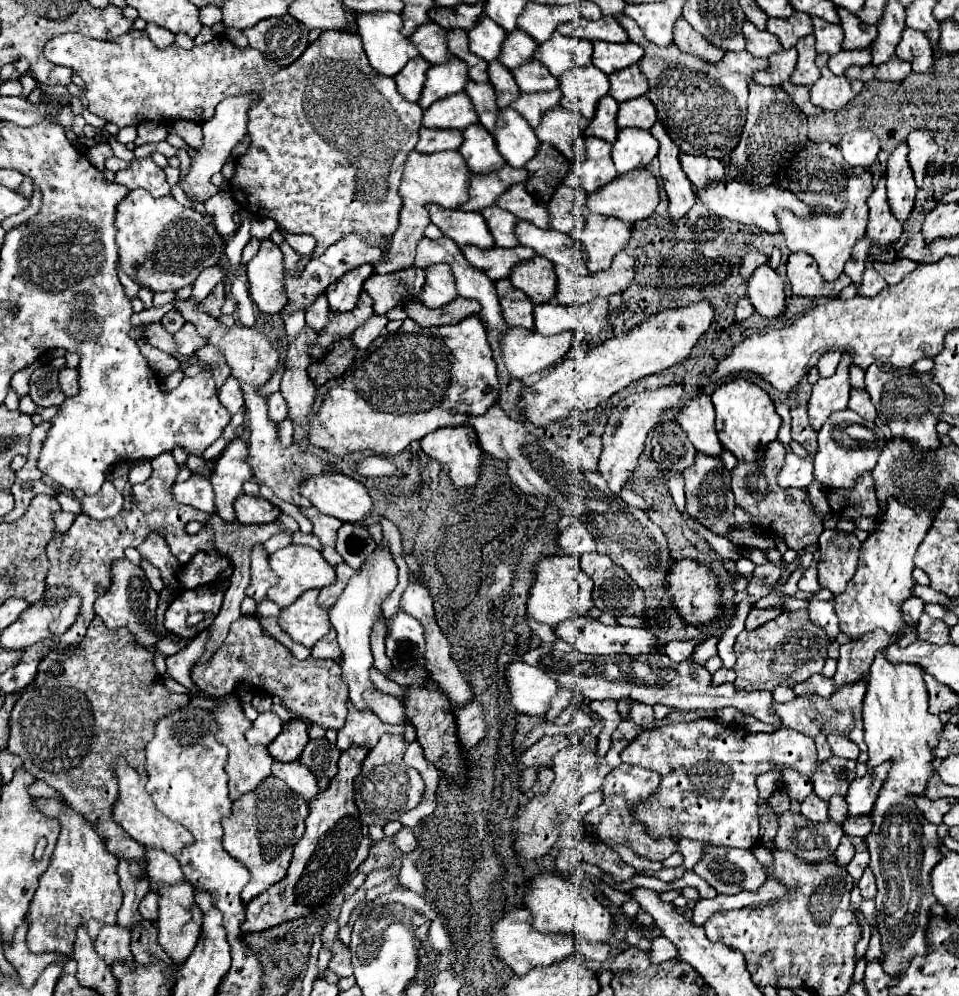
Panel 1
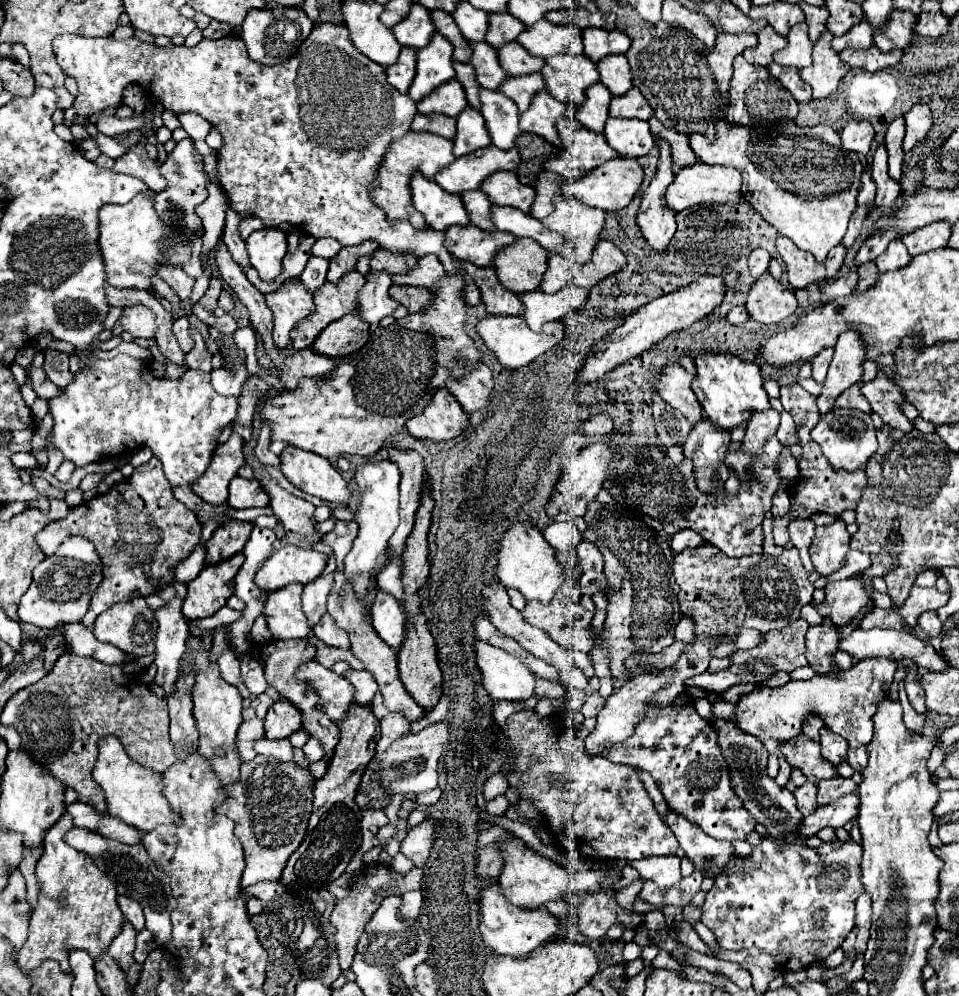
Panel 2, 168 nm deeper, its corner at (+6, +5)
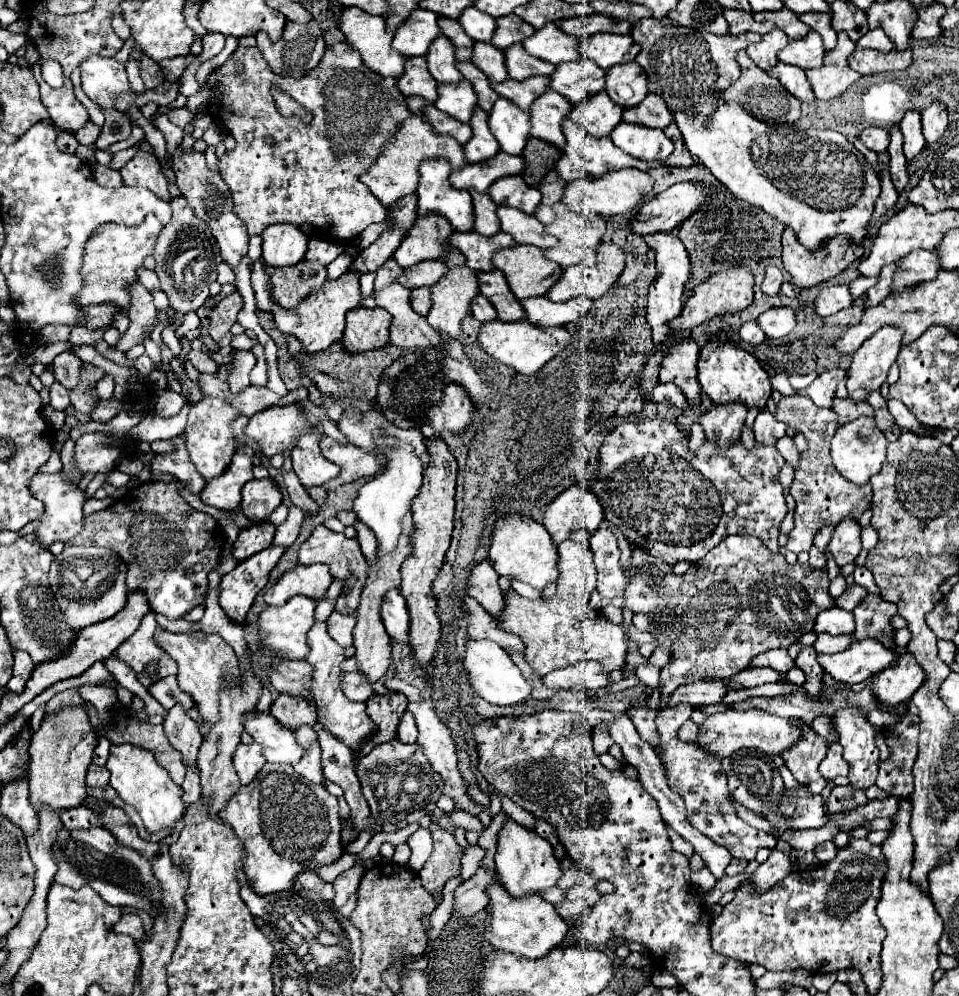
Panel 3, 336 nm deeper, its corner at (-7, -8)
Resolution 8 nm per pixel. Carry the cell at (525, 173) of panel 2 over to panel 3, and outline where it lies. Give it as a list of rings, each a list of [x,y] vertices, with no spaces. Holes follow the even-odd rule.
[[[529,137],[523,149],[525,171],[521,175],[525,183],[529,183],[531,187],[539,187],[543,177],[555,169],[555,163],[559,161],[559,157],[561,157],[561,149],[537,137]]]

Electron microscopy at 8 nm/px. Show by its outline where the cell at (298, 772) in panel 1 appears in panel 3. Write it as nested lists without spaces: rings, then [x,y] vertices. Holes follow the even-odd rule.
[[[245,713],[241,717],[245,731],[263,745],[263,755],[269,763],[295,763],[301,759],[303,749],[293,739],[293,733],[287,731],[277,719],[269,713]]]

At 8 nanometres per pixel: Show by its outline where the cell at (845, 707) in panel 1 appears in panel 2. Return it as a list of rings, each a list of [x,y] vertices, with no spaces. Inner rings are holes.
[[[868,658],[856,662],[850,670],[838,670],[828,676],[814,676],[810,680],[790,680],[780,688],[756,688],[742,696],[736,704],[736,726],[756,738],[792,740],[800,734],[802,722],[808,716],[818,716],[826,728],[840,734],[850,748],[866,746],[872,740],[872,714],[880,700],[880,686],[892,682],[898,664],[886,658]]]

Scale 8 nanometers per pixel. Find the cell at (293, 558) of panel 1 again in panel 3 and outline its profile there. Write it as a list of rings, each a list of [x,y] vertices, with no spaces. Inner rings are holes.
[[[317,563],[317,565],[297,565],[295,569],[287,571],[287,573],[273,585],[271,593],[265,595],[265,603],[267,603],[267,605],[285,605],[293,595],[305,595],[305,597],[309,597],[309,599],[321,599],[321,597],[327,593],[327,589],[329,589],[331,583],[333,583],[333,577],[331,577],[329,567],[325,567],[325,565],[321,565],[321,563]]]

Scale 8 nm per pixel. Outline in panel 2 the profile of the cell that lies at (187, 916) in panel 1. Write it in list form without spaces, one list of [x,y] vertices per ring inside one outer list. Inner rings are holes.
[[[72,828],[64,840],[80,850],[80,852],[88,852],[88,856],[94,858],[94,862],[100,866],[100,870],[104,870],[114,882],[116,882],[116,890],[120,894],[126,894],[134,900],[138,900],[144,908],[144,916],[146,916],[146,928],[152,932],[154,942],[160,946],[166,946],[172,936],[170,936],[170,912],[176,908],[176,898],[172,896],[172,886],[170,886],[170,874],[164,872],[162,868],[156,866],[156,862],[148,856],[148,852],[144,850],[144,846],[128,846],[110,838],[104,838],[96,832],[88,832],[82,828]]]

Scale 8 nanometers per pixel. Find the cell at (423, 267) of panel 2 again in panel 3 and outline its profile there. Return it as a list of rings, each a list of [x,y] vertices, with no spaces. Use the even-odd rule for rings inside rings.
[[[427,259],[421,263],[415,263],[413,267],[403,269],[403,273],[397,277],[397,281],[403,287],[415,289],[415,287],[431,287],[447,273],[447,265],[441,259]]]

